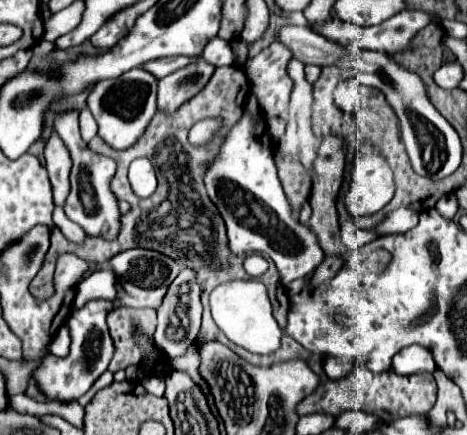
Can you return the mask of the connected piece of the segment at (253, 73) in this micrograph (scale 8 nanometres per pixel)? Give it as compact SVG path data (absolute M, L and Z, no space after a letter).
M273 41L257 57L245 63L251 91L259 97L259 105L267 117L283 115L289 107L293 81L287 73L287 65L291 59L291 49L281 41Z

